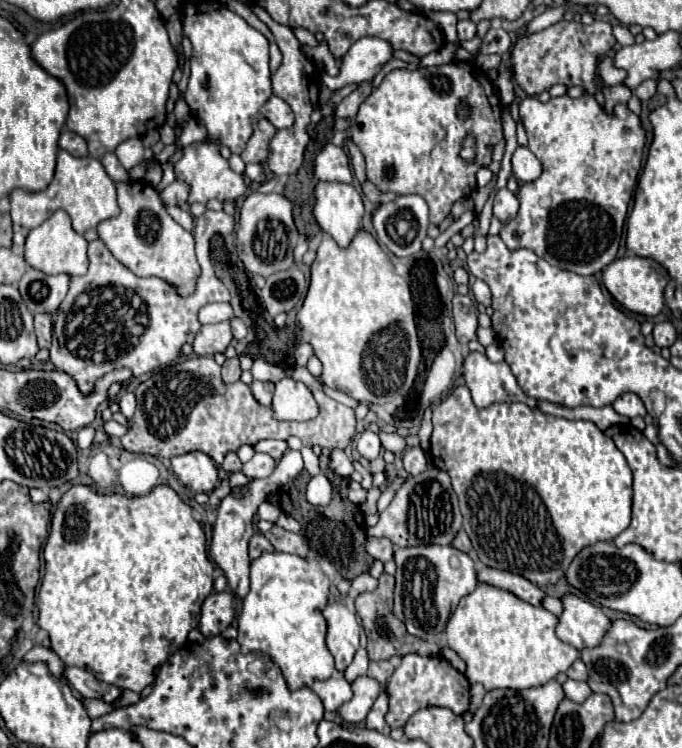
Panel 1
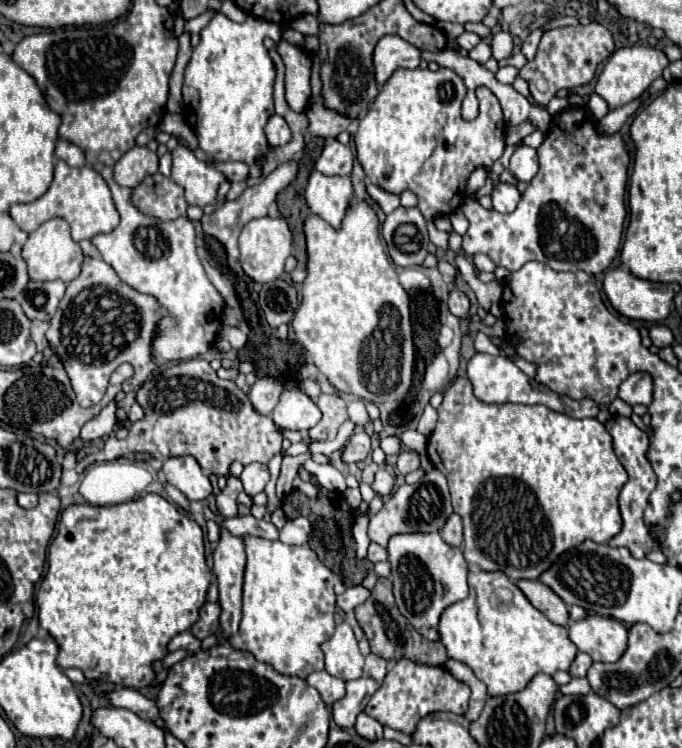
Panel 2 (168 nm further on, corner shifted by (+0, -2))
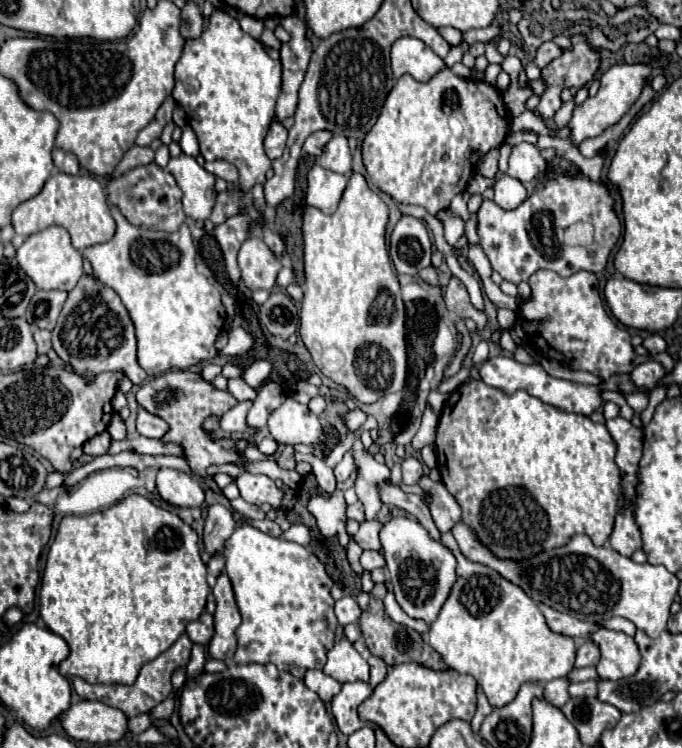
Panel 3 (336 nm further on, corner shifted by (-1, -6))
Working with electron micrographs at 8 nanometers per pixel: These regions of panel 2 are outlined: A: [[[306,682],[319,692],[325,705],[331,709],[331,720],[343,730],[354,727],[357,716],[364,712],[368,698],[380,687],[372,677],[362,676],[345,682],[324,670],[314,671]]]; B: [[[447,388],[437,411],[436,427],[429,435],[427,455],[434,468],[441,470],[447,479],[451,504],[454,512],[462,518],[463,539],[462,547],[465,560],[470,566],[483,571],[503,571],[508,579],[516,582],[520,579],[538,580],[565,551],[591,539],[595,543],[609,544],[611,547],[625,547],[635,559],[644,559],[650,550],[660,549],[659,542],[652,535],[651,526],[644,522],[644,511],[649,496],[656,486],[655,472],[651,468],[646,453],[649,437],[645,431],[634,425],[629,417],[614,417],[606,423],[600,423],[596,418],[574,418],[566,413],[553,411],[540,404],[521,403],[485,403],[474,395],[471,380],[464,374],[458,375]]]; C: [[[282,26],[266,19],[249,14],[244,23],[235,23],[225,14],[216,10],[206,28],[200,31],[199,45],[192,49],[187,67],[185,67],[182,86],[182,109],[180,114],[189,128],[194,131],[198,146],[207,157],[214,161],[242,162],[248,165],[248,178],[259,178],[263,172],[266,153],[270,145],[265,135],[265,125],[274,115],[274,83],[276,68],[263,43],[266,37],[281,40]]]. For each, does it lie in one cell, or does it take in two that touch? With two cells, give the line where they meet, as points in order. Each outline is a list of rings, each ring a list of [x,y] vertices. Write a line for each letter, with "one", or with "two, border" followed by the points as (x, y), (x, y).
A: two, border (346, 682), (344, 694), (331, 708)
B: two, border (604, 423), (612, 440), (614, 455), (627, 476), (617, 497), (621, 526), (608, 543)
C: one

